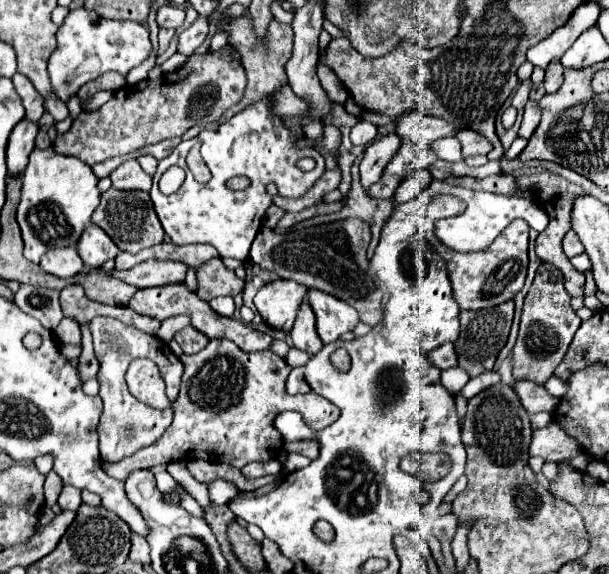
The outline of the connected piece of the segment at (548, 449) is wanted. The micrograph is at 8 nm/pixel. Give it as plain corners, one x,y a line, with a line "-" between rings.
551,420
547,426
533,430
533,440
529,446
531,456
541,456
551,462
561,462
561,460
573,460
575,456
581,454
581,446
571,438
561,424

